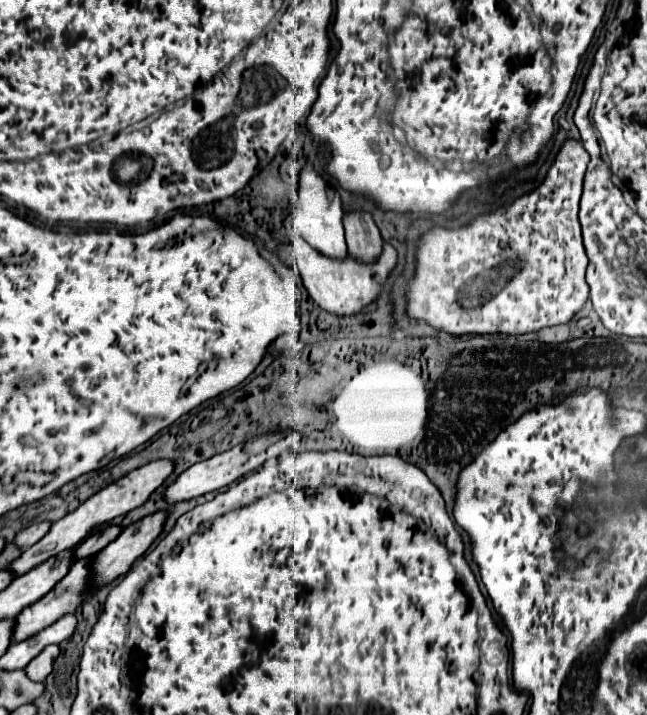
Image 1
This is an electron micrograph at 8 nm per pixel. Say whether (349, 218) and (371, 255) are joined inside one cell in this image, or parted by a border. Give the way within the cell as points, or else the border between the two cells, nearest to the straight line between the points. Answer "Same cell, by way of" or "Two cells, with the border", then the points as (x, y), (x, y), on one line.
Same cell, by way of (361, 238)

